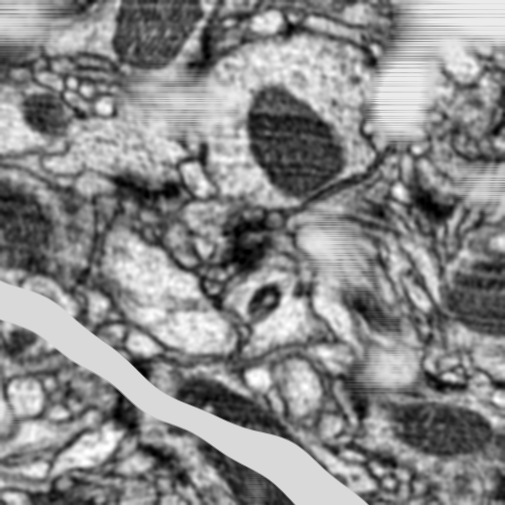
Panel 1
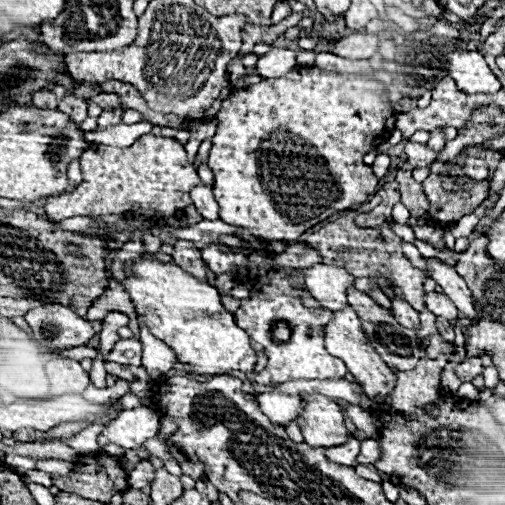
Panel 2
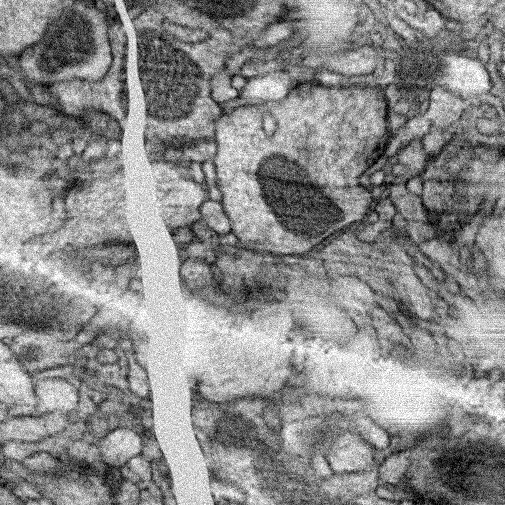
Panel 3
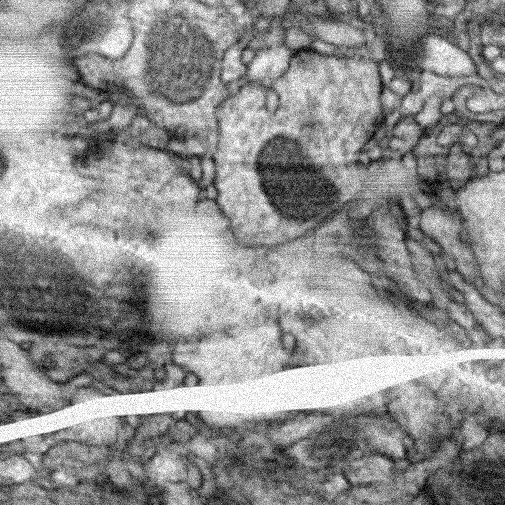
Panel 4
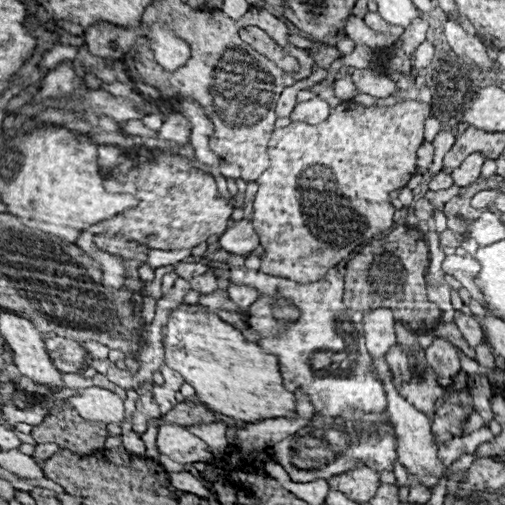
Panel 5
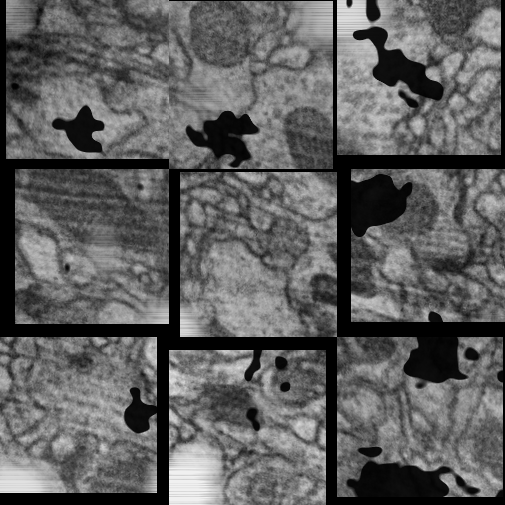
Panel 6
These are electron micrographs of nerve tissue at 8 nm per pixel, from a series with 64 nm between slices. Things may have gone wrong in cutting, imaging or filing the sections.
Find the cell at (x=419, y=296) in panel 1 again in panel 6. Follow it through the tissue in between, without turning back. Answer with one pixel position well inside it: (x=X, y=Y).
(x=502, y=276)

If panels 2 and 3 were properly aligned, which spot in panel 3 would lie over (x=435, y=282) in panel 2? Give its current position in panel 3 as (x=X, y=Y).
(x=446, y=304)

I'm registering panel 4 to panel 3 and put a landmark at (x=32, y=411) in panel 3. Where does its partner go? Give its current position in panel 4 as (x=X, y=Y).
(x=76, y=436)

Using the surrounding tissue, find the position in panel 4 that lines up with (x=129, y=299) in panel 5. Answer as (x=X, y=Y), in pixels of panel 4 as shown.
(x=129, y=297)

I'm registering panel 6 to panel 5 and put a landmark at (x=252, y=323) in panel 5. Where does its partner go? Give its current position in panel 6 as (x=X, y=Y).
(x=269, y=249)

